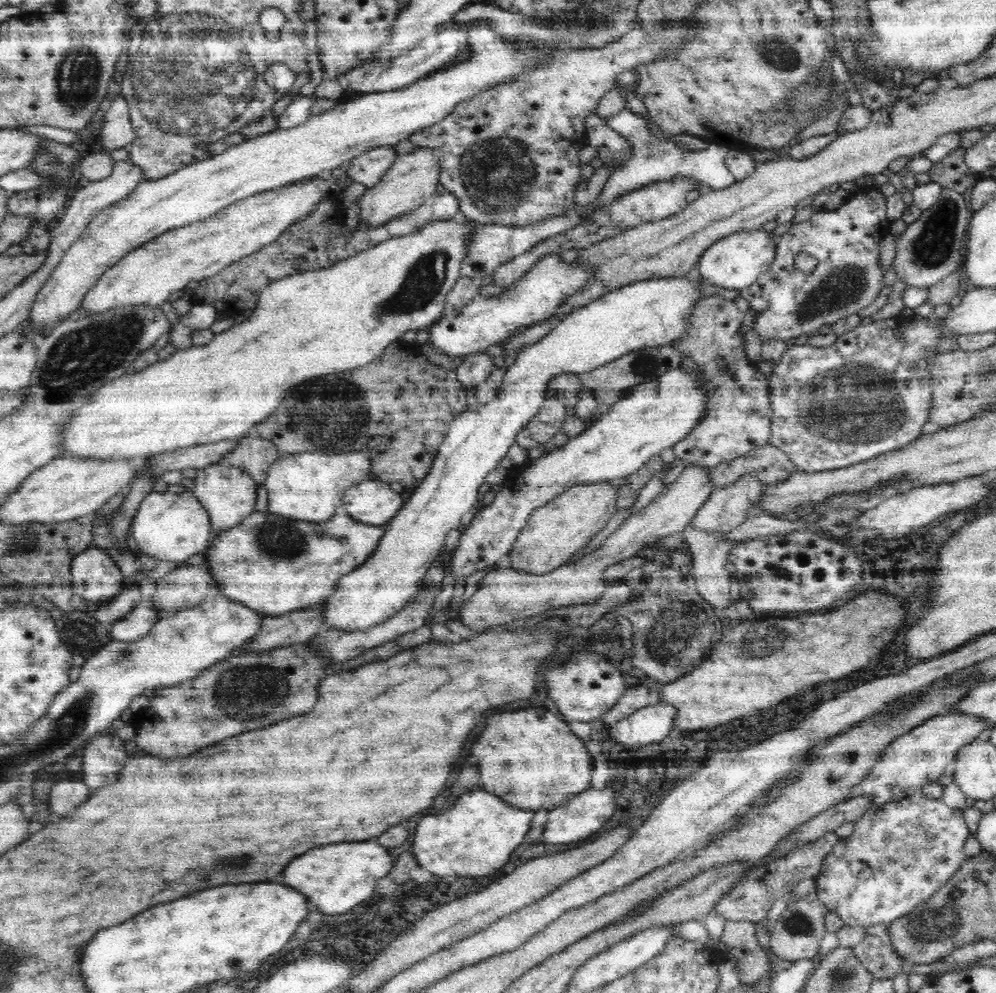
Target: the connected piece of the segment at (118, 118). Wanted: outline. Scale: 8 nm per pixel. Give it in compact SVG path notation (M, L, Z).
M121 95L111 102L99 135L102 153L127 148L137 137L136 131L132 128L128 103Z

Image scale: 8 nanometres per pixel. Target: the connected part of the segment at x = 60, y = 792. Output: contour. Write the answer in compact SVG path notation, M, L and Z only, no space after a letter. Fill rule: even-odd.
M62 780L50 792L50 810L68 816L78 804L90 798L90 790L82 780Z

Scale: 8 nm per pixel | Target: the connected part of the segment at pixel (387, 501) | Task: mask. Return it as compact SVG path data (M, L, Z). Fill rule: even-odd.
M366 479L344 493L341 511L364 524L386 526L404 506L400 488Z

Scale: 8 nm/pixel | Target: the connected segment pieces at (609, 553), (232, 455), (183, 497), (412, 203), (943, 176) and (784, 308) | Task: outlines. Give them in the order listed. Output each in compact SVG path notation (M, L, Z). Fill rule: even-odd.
M686 465L683 473L669 485L665 485L664 490L650 502L644 509L631 514L604 542L593 551L585 551L566 565L559 566L554 572L548 574L528 574L527 572L516 572L513 568L494 569L480 580L477 591L459 608L458 619L470 630L484 630L490 626L500 626L506 622L512 622L516 618L528 618L534 616L542 610L548 608L558 608L558 606L568 606L572 604L590 604L598 600L605 591L604 570L607 566L619 563L620 561L636 557L639 550L644 547L654 545L661 537L674 534L674 532L684 531L693 516L697 513L711 492L715 489L709 479L710 468L702 468L696 465Z
M243 436L238 446L228 451L220 462L241 468L250 474L256 484L262 485L265 482L267 470L280 456L276 445L269 440Z
M150 491L142 500L129 528L139 552L164 561L186 561L193 554L210 550L214 534L209 514L192 491L172 493L171 491Z
M416 147L413 152L398 155L380 182L367 189L359 198L361 215L358 222L378 226L422 206L424 201L435 193L438 186L441 172L438 158L440 158L438 151L428 147Z
M958 147L942 160L935 162L927 172L931 180L942 185L943 188L952 188L967 195L977 183L977 174L970 171L966 163L964 164L965 152L966 149Z
M878 187L866 194L853 194L849 199L834 210L812 213L806 221L792 224L789 231L777 241L775 259L770 270L761 274L750 286L739 291L739 296L749 302L750 309L758 312L752 324L762 341L780 339L787 341L798 336L811 336L824 324L832 324L846 316L856 315L859 310L872 304L882 284L886 270L877 265L879 258L878 243L884 232L880 230L882 220L886 220L887 197ZM800 252L806 252L818 260L817 267L806 275L793 265L793 258Z

